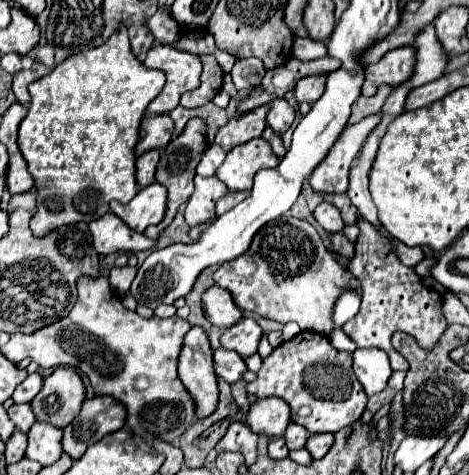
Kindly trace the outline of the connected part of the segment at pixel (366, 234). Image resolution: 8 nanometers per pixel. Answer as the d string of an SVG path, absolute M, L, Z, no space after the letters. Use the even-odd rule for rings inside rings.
M359 219L361 235L355 243L355 257L349 263L349 271L361 281L363 303L359 313L343 325L343 331L357 343L357 347L379 347L389 355L393 371L407 371L409 363L391 347L391 337L397 331L413 335L421 347L433 349L439 337L447 329L447 321L441 313L443 297L427 289L421 277L407 265L403 265L391 249L387 237L383 237L373 225Z

